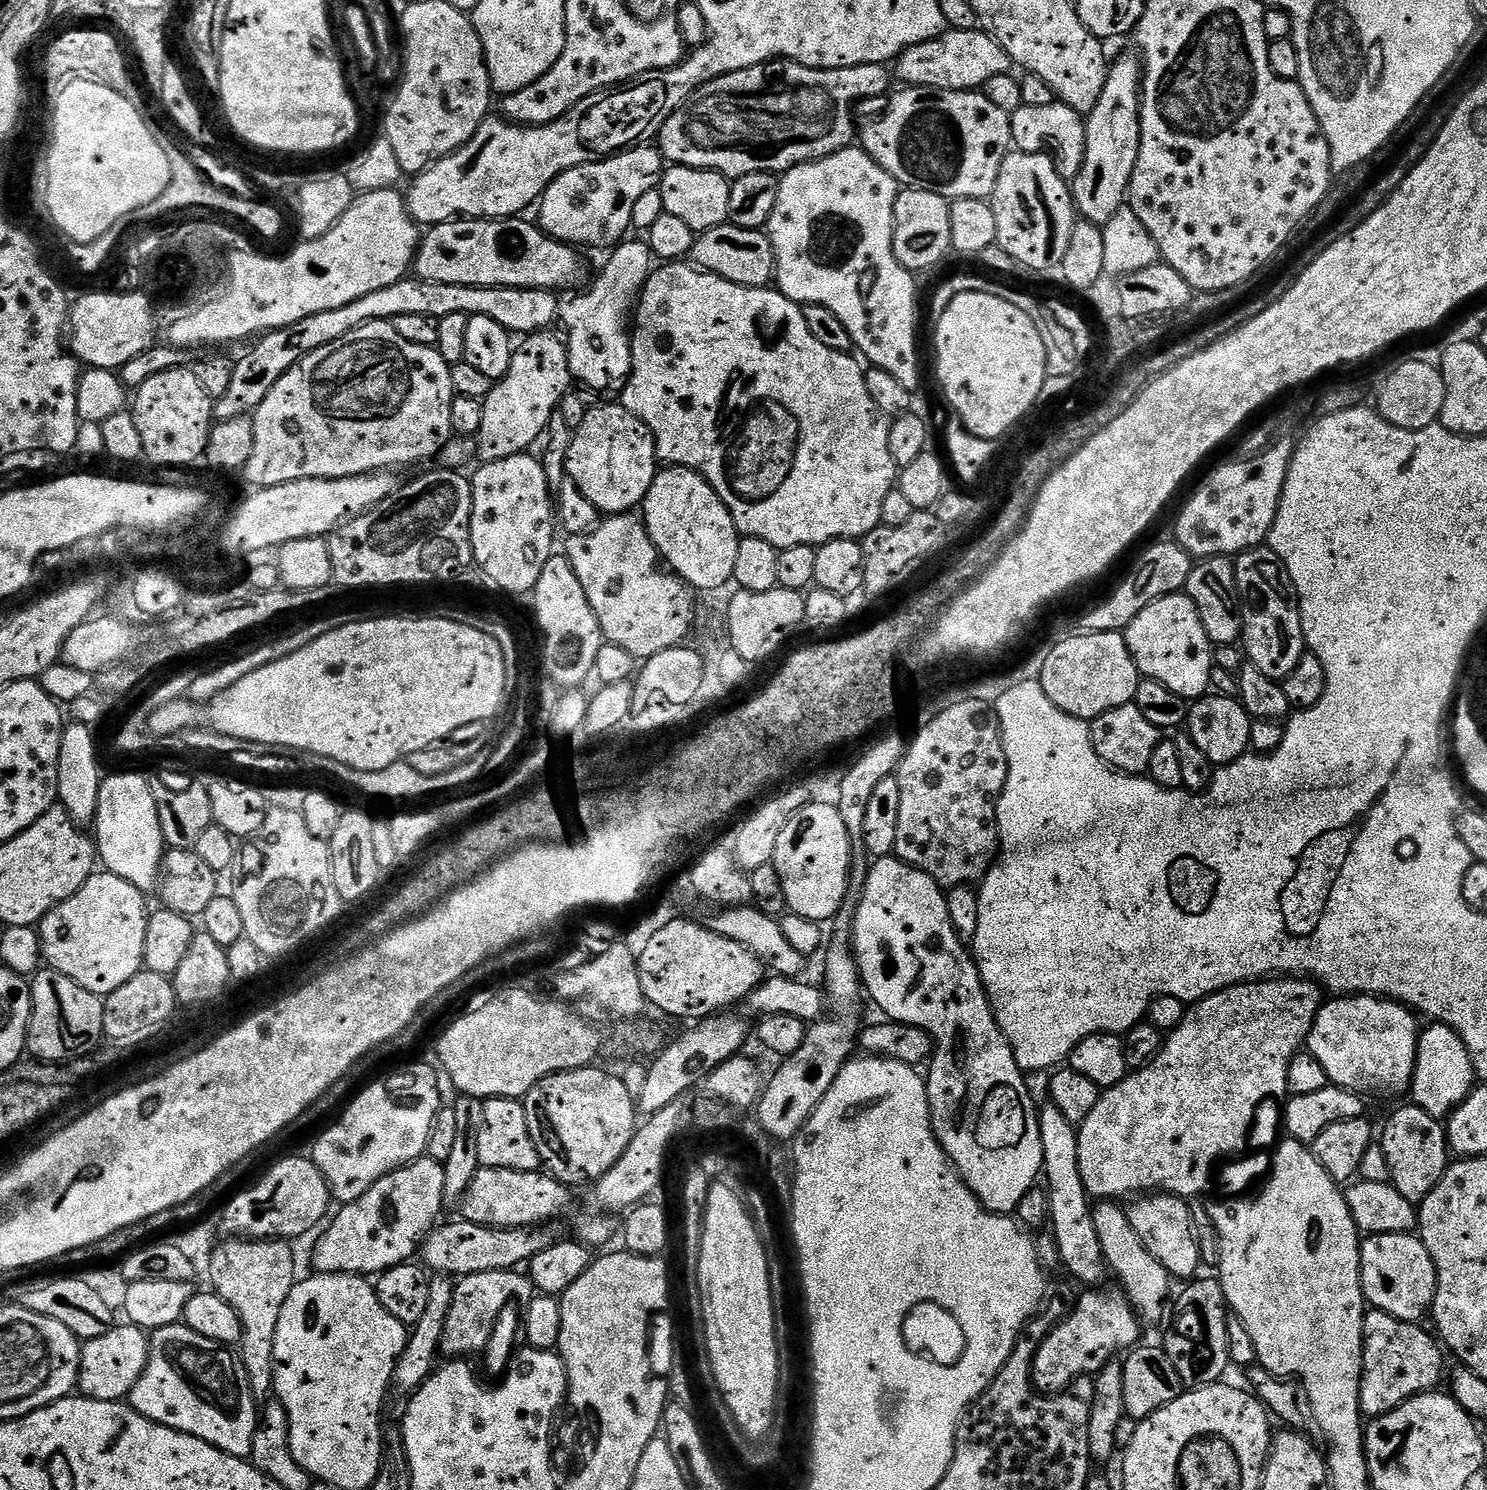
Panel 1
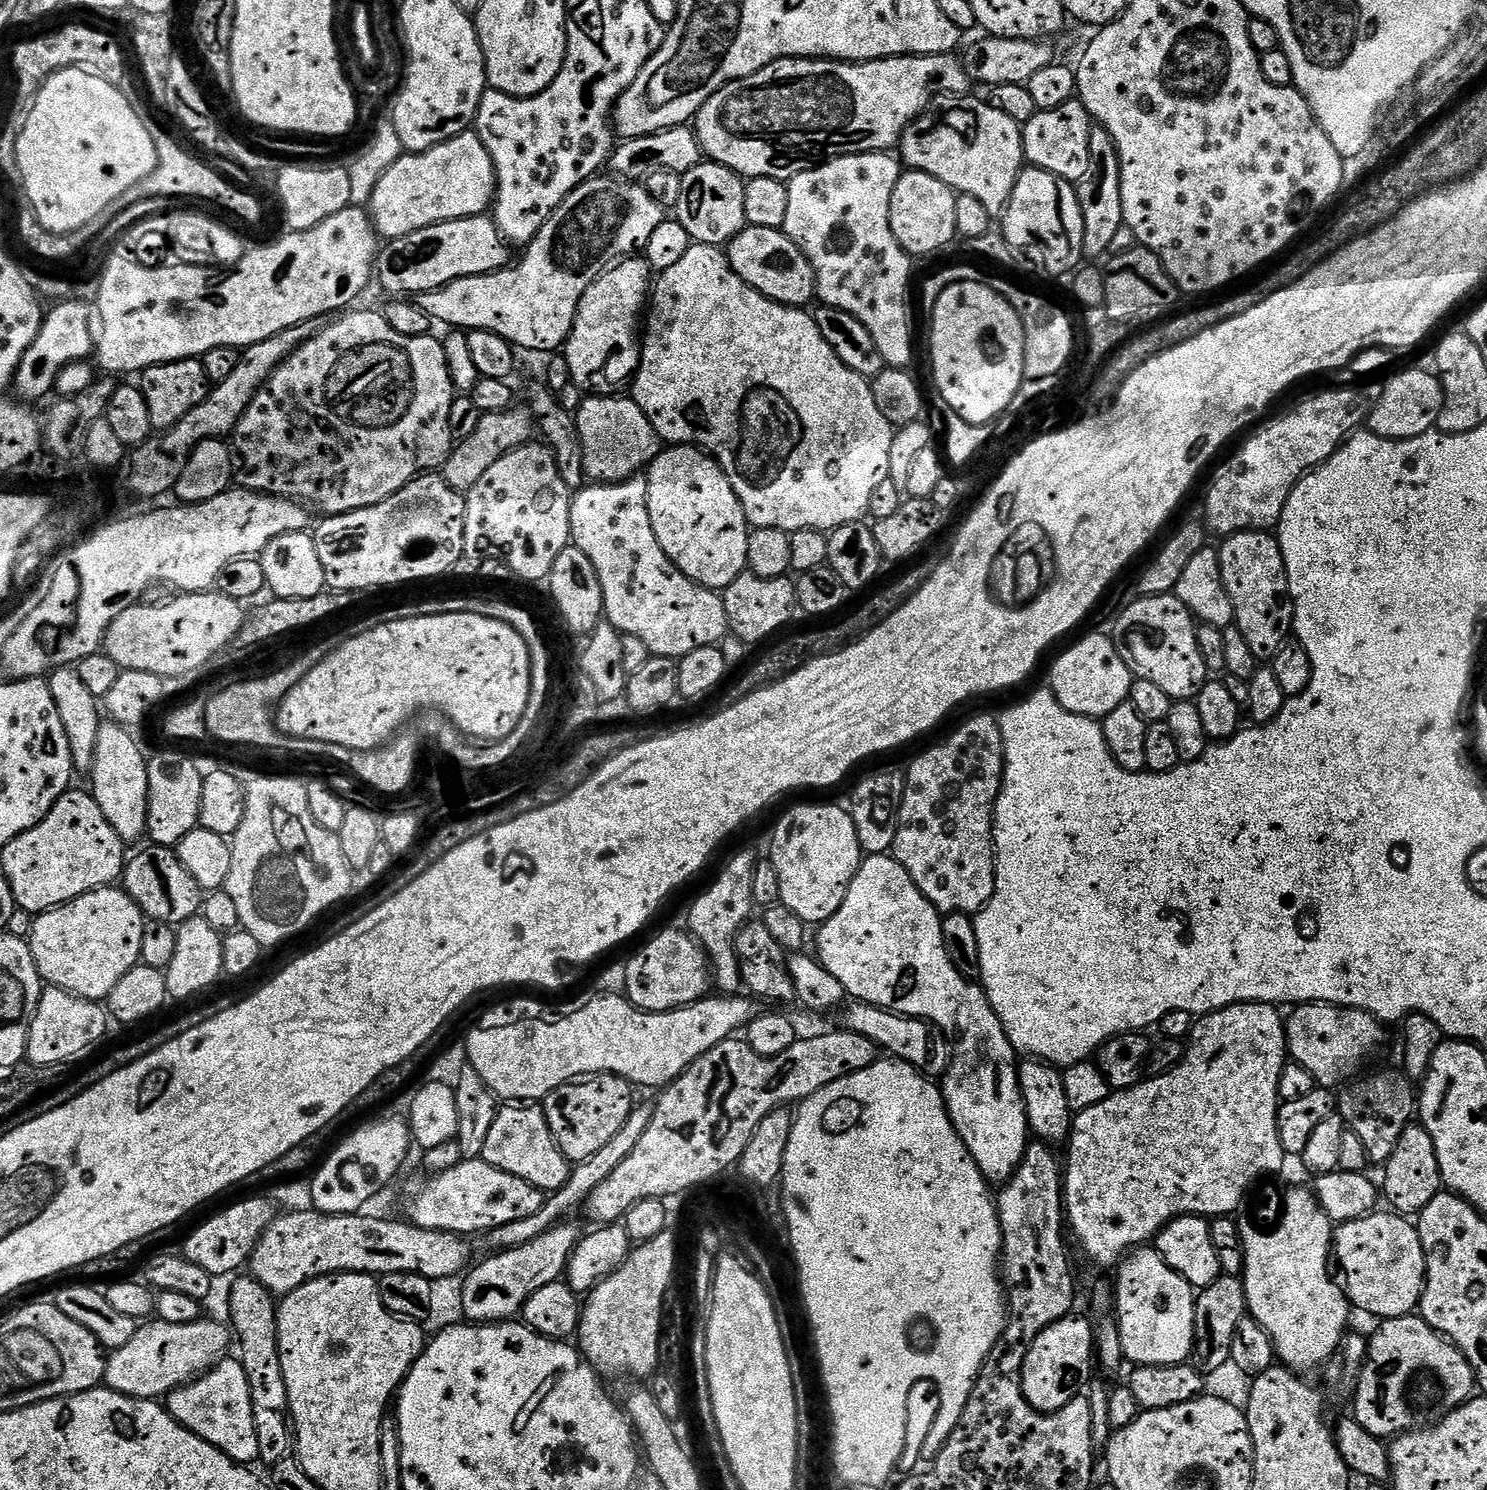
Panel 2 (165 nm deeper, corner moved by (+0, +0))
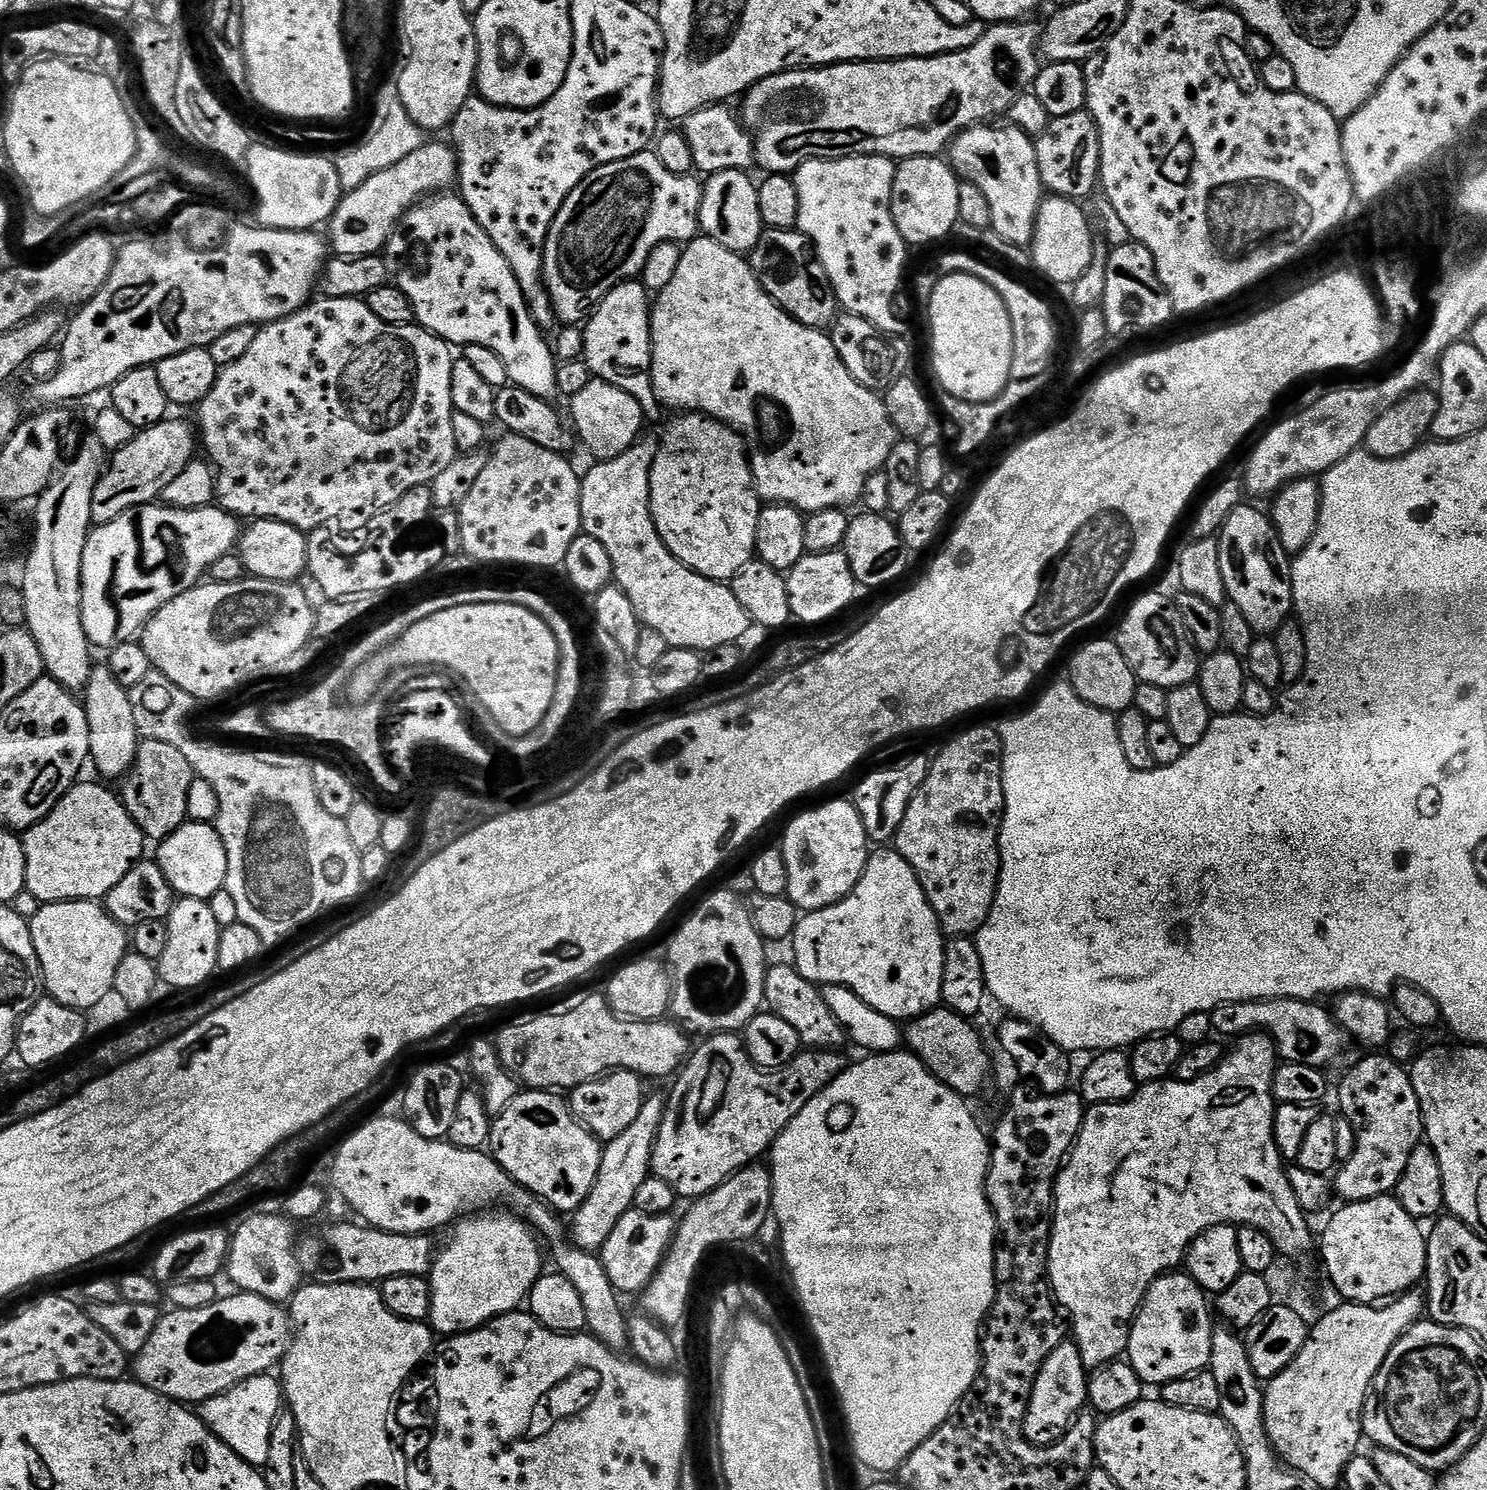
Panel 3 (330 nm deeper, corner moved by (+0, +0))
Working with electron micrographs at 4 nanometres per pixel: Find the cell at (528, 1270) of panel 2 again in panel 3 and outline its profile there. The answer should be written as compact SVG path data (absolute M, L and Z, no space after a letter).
M649 1095L645 1099L638 1118L618 1138L607 1141L602 1148L600 1173L594 1182L594 1190L582 1202L577 1212L570 1216L570 1240L582 1251L599 1253L600 1247L610 1238L614 1226L618 1226L618 1218L622 1214L633 1211L634 1194L638 1194L642 1182L646 1182L652 1171L652 1151L658 1138L660 1124L664 1121L665 1101Z

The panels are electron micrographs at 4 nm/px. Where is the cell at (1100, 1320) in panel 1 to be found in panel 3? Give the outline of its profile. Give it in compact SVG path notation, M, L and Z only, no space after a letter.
M1075 1342L1060 1344L1035 1369L1036 1381L1031 1381L1024 1410L1024 1436L1031 1444L1056 1444L1064 1437L1073 1420L1088 1404L1089 1369L1084 1367L1082 1354Z

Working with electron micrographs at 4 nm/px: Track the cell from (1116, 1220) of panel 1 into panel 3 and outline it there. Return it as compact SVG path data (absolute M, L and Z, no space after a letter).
M1180 1270L1159 1276L1150 1290L1146 1290L1144 1301L1132 1321L1127 1363L1148 1386L1159 1386L1205 1371L1212 1363L1212 1320L1214 1312L1209 1297L1192 1281L1191 1276Z

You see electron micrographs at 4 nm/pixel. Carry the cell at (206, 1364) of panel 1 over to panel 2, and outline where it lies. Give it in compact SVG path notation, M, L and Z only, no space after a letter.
M225 1358L204 1375L172 1389L166 1397L166 1407L182 1427L222 1450L237 1464L248 1466L259 1461L258 1430L254 1430L250 1382L246 1382L246 1370L239 1359Z

